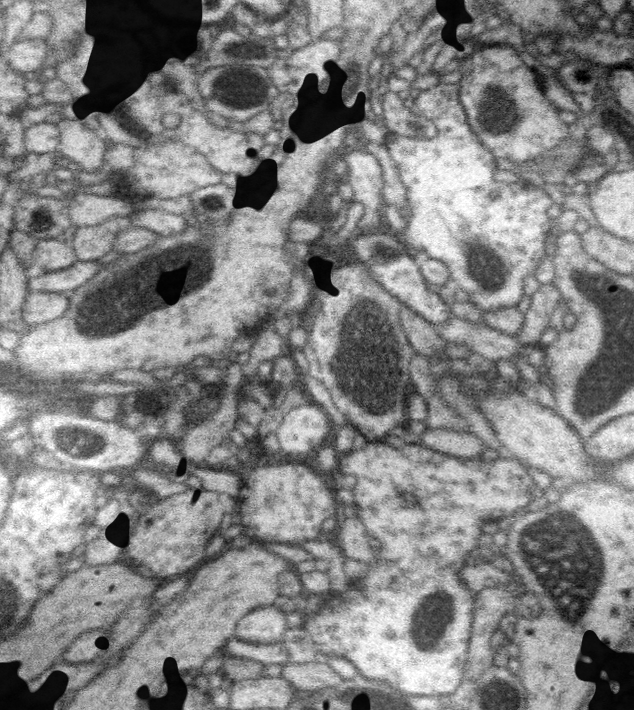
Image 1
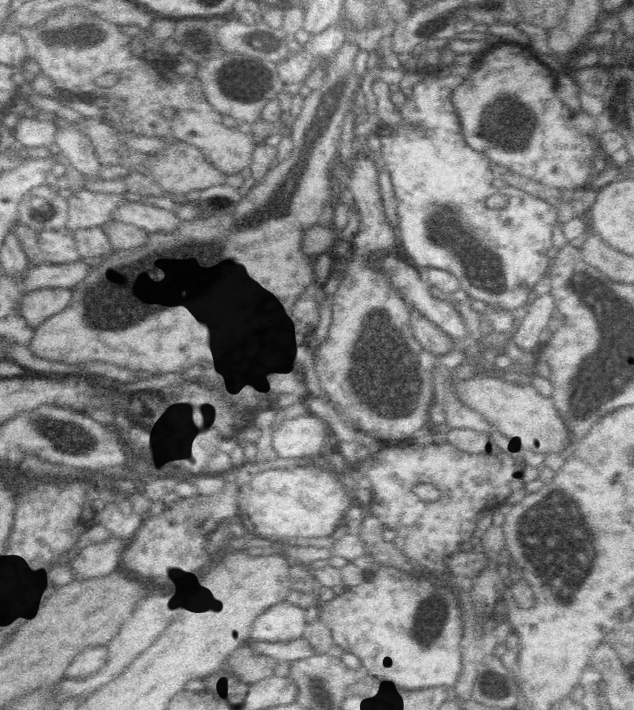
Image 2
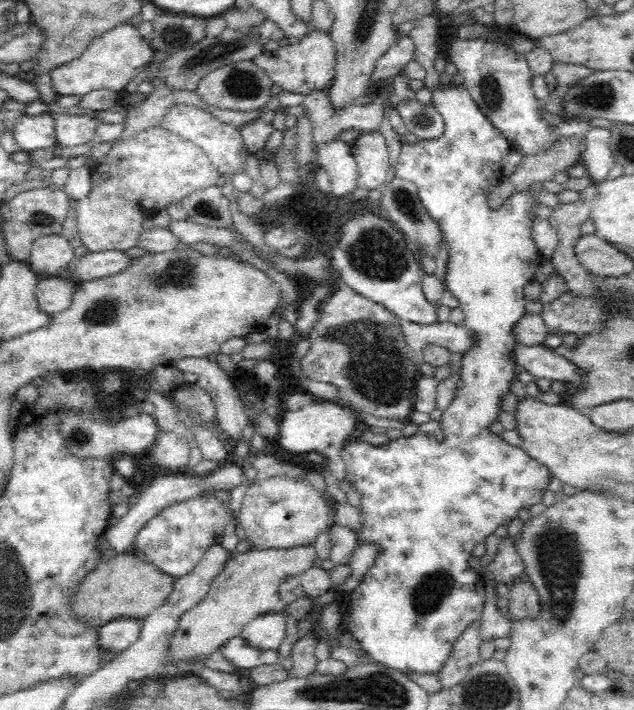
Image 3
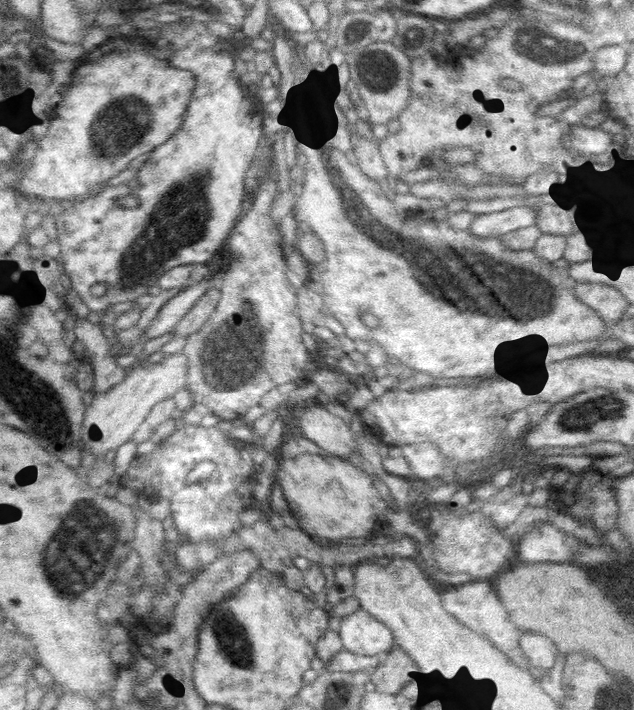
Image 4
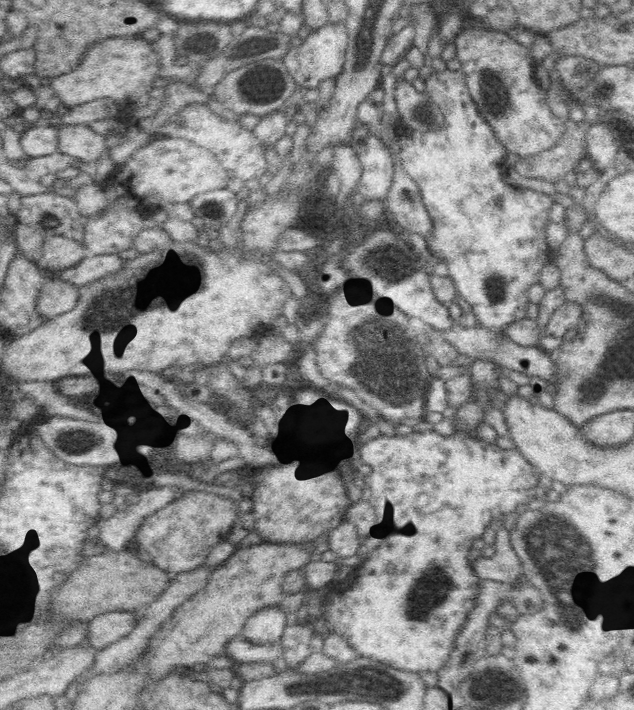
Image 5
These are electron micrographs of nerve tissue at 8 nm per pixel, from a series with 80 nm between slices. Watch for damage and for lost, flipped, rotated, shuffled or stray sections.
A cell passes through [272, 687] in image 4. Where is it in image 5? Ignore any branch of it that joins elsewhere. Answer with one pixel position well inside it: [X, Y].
[432, 493]

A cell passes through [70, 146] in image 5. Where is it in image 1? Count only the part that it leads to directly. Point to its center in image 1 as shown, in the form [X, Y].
[87, 147]

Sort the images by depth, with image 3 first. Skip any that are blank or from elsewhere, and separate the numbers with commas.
3, 5, 1, 2, 4

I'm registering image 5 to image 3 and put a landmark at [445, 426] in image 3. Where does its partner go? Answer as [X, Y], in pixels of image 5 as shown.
[449, 425]

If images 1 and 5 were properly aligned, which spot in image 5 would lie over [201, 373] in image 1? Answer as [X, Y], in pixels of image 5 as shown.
[203, 376]

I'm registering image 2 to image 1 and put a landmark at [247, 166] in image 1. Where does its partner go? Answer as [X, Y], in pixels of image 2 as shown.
[253, 167]

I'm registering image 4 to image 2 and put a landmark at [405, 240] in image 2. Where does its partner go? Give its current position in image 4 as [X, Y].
[221, 236]

